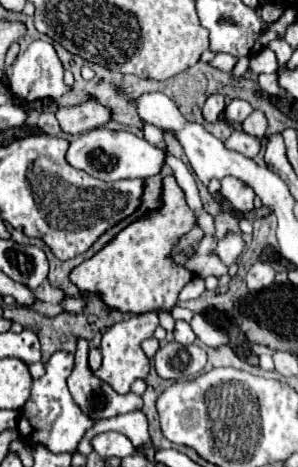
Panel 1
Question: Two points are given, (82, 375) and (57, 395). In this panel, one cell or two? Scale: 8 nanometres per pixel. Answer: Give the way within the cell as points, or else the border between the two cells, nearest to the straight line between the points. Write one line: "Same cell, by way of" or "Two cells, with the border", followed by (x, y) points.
Two cells, with the border (75, 354), (74, 370), (68, 377), (67, 390), (70, 390), (81, 412), (97, 422)

